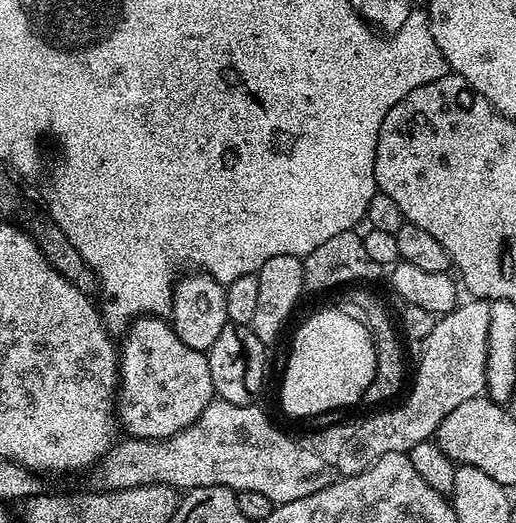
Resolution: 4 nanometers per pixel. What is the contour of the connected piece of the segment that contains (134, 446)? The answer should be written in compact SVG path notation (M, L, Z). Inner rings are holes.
M468 301L462 302L460 305L448 311L443 316L440 316L434 322L431 333L425 338L425 342L420 344L421 360L417 363L417 376L412 376L411 386L408 388L407 394L404 396L405 403L398 402L397 408L394 411L385 411L389 409L377 409L374 415L369 415L366 419L357 419L354 423L337 423L334 427L325 427L322 431L313 431L310 435L288 435L285 431L280 431L263 412L260 411L260 406L244 407L243 405L231 405L227 401L214 398L212 403L207 405L207 409L203 409L203 413L199 413L199 417L187 429L183 429L179 433L172 435L169 439L160 441L152 441L150 439L134 439L126 438L126 443L118 442L116 445L109 448L109 451L101 458L100 463L92 468L93 487L102 491L122 491L128 487L142 487L143 485L151 485L152 483L166 483L169 487L178 489L192 489L195 487L206 487L207 485L223 485L224 487L232 487L234 491L254 491L255 493L263 493L267 497L271 497L273 504L286 503L287 501L299 501L299 497L307 497L311 493L315 493L319 489L323 489L332 483L338 483L340 479L351 477L355 473L359 473L363 469L367 469L367 465L374 463L379 457L383 457L387 453L408 453L413 446L419 445L425 440L432 440L437 434L437 426L443 421L443 417L447 417L447 413L451 413L451 409L455 409L459 405L463 405L463 401L471 401L471 397L482 394L486 390L485 386L485 366L487 365L488 357L488 325L489 325L489 303L485 301Z

